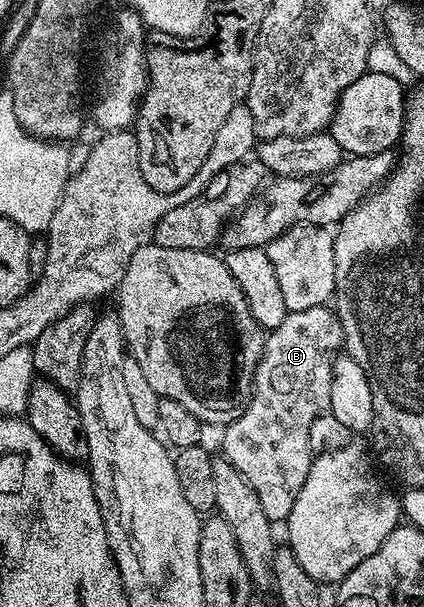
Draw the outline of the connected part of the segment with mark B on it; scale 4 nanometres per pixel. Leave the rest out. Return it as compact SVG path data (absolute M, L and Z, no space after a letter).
M321 306L310 310L298 310L289 312L287 318L282 322L282 326L271 329L267 333L264 341L264 352L260 355L260 361L256 367L256 376L252 379L252 395L247 401L246 407L241 411L237 420L232 420L223 429L224 437L220 440L220 448L223 459L228 460L250 482L254 494L258 494L258 502L262 502L262 510L266 510L266 518L274 522L287 521L290 510L294 510L294 502L298 498L298 490L302 490L302 482L306 482L306 474L310 474L310 466L314 459L314 453L310 450L310 425L316 416L323 416L328 412L330 406L330 378L332 377L332 363L336 360L344 342L344 331L340 325L340 319L336 317L335 311L331 307Z

